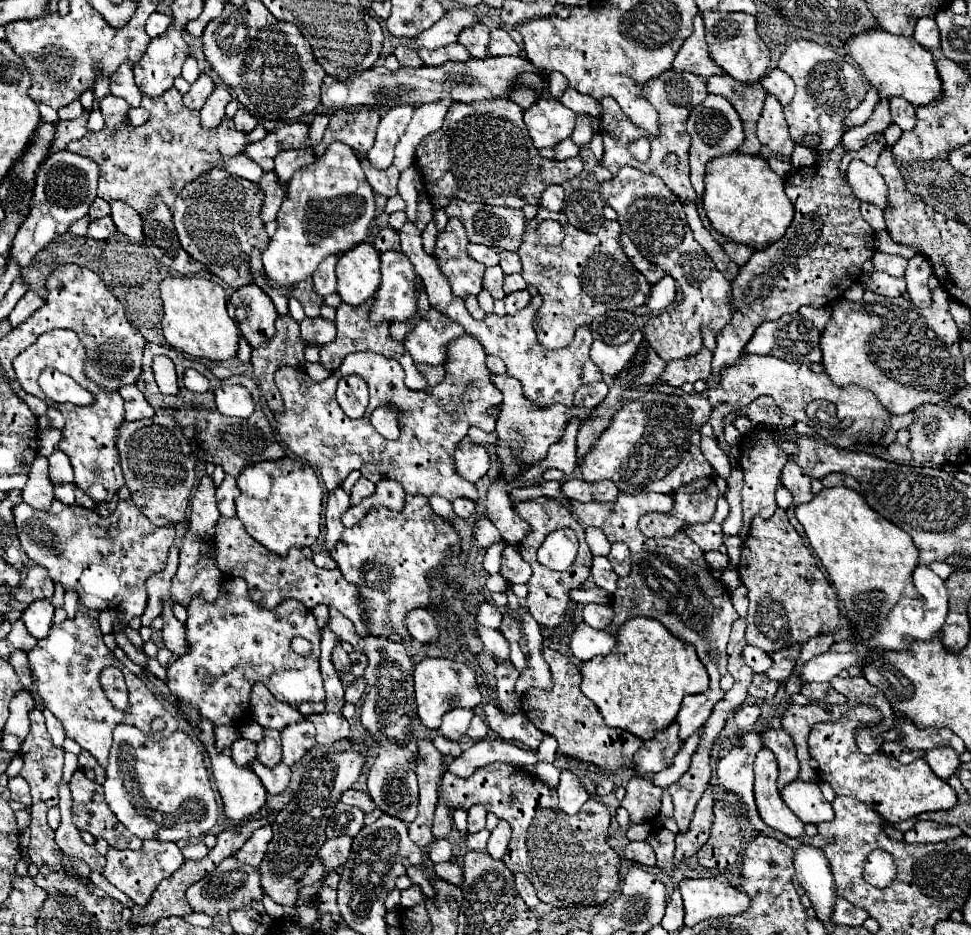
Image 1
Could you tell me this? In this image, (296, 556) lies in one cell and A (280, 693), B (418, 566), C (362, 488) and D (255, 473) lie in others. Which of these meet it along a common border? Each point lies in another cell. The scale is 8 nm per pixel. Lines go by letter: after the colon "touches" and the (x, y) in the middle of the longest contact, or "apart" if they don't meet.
A: touches (260, 604)
B: touches (360, 598)
C: apart
D: touches (262, 544)

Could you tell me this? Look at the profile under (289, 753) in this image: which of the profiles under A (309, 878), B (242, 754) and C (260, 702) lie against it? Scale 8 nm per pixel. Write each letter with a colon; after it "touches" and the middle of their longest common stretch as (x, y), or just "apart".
A: apart
B: apart
C: touches (292, 722)

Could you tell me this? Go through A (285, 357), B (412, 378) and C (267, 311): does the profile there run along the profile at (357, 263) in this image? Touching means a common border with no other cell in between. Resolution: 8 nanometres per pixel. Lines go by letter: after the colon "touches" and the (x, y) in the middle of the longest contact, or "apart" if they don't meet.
A: apart
B: touches (357, 304)
C: apart

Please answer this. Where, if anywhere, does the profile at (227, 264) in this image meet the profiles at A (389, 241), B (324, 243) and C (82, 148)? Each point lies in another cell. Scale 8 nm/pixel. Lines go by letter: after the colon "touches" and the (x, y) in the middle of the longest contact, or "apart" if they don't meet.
A: apart
B: touches (267, 246)
C: touches (187, 184)

